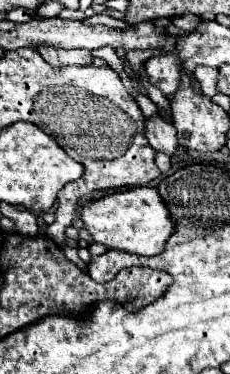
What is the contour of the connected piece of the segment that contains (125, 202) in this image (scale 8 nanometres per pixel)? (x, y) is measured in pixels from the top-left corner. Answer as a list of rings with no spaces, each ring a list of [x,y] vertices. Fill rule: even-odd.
[[[145,185],[115,191],[101,199],[85,201],[79,209],[79,217],[85,229],[91,233],[93,241],[103,243],[107,249],[117,249],[125,253],[157,255],[163,251],[165,241],[173,233],[173,221],[169,219],[169,211],[165,211],[157,189]]]

